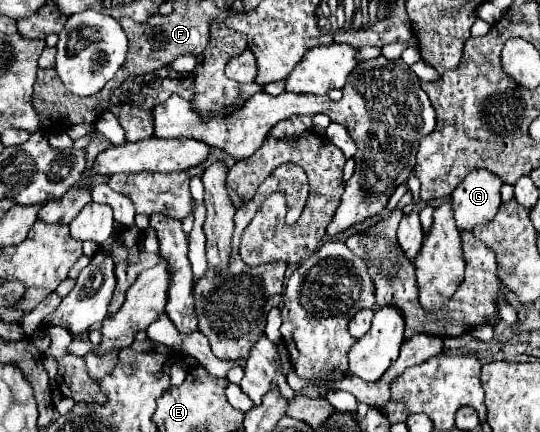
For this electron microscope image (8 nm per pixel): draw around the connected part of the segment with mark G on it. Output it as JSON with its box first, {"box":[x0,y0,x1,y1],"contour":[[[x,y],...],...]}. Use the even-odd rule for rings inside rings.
{"box":[452,169,502,229],"contour":[[[488,169],[472,171],[452,193],[454,221],[458,229],[474,229],[480,223],[492,221],[502,203],[502,181]]]}

